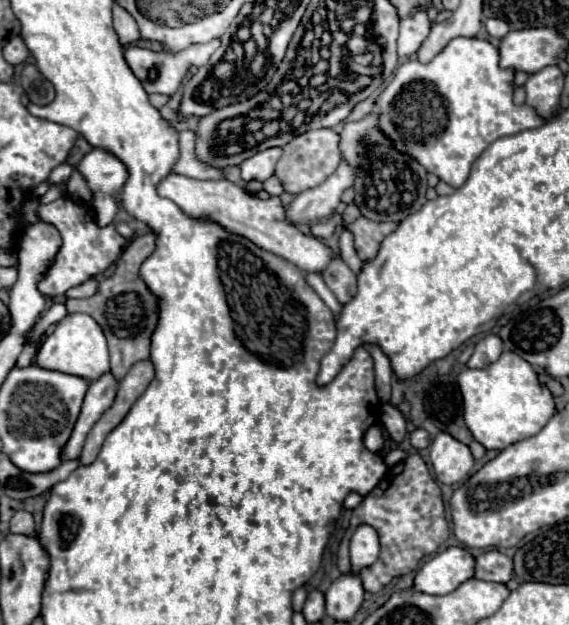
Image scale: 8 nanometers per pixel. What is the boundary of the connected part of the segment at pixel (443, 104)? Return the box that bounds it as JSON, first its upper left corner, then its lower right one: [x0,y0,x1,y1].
[376,39,548,187]

